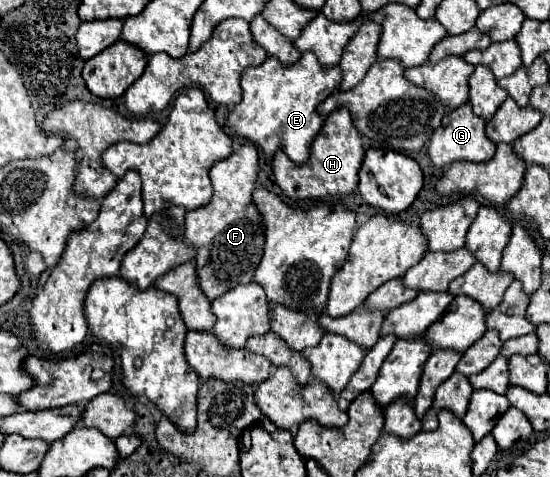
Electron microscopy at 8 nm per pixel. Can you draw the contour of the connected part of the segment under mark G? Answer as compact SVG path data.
M463 104L455 110L451 110L449 114L445 114L439 130L435 130L435 134L429 140L429 156L431 156L433 166L437 166L437 168L443 168L457 160L481 164L481 162L491 160L493 154L495 154L495 144L491 140L487 140L487 136L485 136L485 120L475 116L469 104Z

